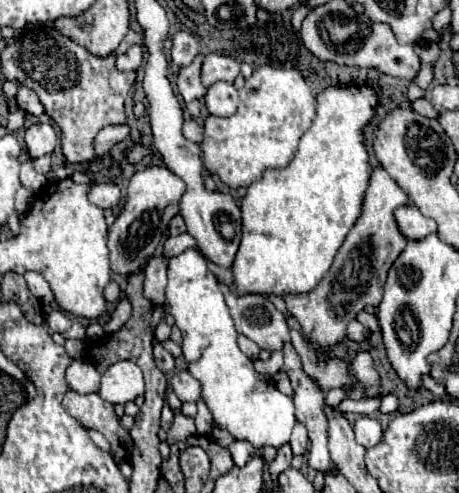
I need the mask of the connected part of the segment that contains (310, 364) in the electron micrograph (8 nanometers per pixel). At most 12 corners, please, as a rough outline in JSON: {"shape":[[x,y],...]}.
{"shape":[[295,328],[305,374],[323,392],[353,388],[347,360],[321,358]]}

